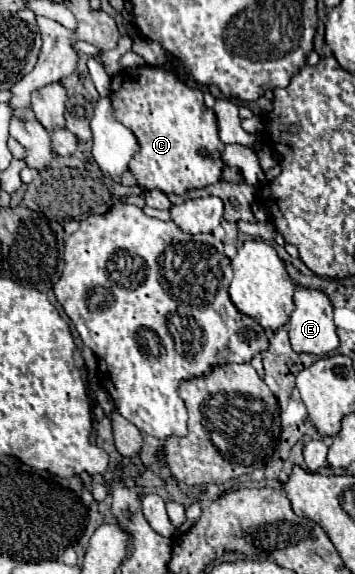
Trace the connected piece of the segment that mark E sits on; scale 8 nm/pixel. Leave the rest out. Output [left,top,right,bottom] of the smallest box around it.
[290,288,338,356]

